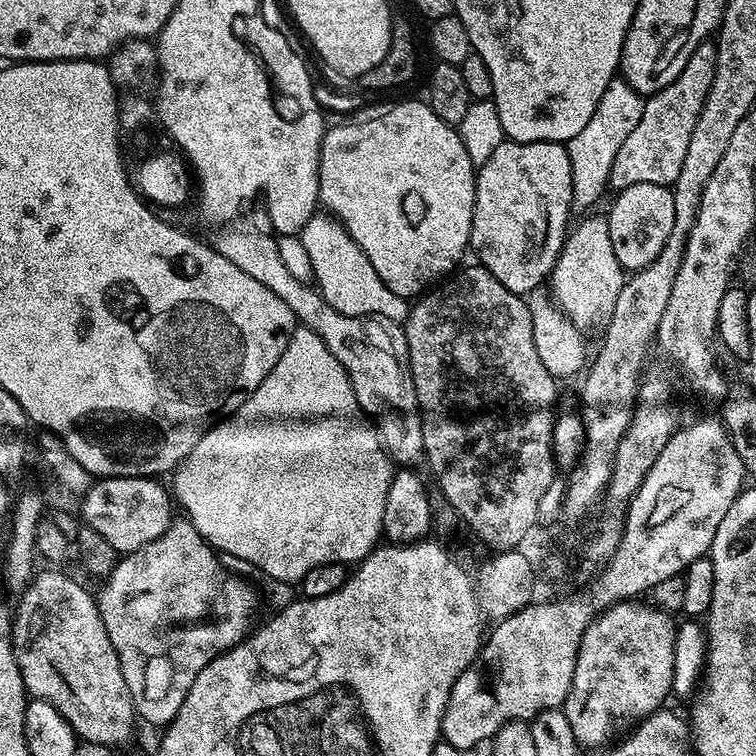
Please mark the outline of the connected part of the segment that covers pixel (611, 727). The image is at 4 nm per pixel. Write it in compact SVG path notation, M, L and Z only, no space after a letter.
M623 600L610 606L597 616L582 638L574 682L563 706L581 749L603 749L617 735L616 724L623 720L639 722L651 712L661 711L664 699L673 695L677 621L651 603L640 603L644 602Z

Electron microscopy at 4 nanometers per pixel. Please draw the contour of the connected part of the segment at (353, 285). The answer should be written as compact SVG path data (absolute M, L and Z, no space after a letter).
M317 214L306 222L304 229L298 233L298 241L308 255L308 264L316 275L315 287L338 314L351 316L381 316L391 320L404 321L408 316L409 301L403 296L394 294L382 278L378 278L378 270L370 266L370 258L362 254L362 246L350 238L344 225L331 214Z

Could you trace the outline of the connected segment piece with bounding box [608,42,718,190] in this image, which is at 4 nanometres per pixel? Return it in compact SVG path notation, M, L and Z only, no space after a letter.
M715 43L699 44L690 54L690 62L682 66L682 74L653 96L647 97L642 110L642 119L626 142L618 149L614 166L610 166L609 189L619 190L634 186L638 182L675 185L678 174L682 174L682 162L686 162L686 146L690 146L690 134L694 134L694 122L702 114L706 94L714 86L714 70L718 62Z

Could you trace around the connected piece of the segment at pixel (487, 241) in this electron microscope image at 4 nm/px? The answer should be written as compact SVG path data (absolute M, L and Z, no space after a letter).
M507 138L501 139L499 146L494 150L494 154L490 154L490 158L486 158L486 162L479 165L476 173L476 197L474 198L474 218L472 219L472 239L470 241L471 251L473 253L476 251L476 256L480 259L477 260L479 267L485 268L490 274L494 274L494 278L498 278L498 282L502 282L502 286L506 286L506 290L521 294L531 294L543 285L540 284L543 280L545 283L551 277L556 260L564 248L566 229L569 227L568 215L573 215L573 212L572 167L570 166L570 154L567 147L555 140L518 142L517 140L509 140Z

